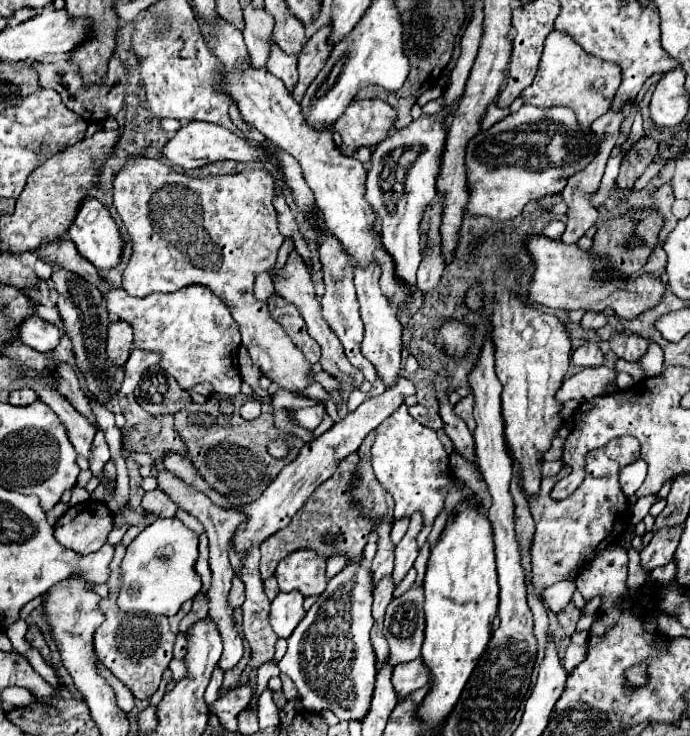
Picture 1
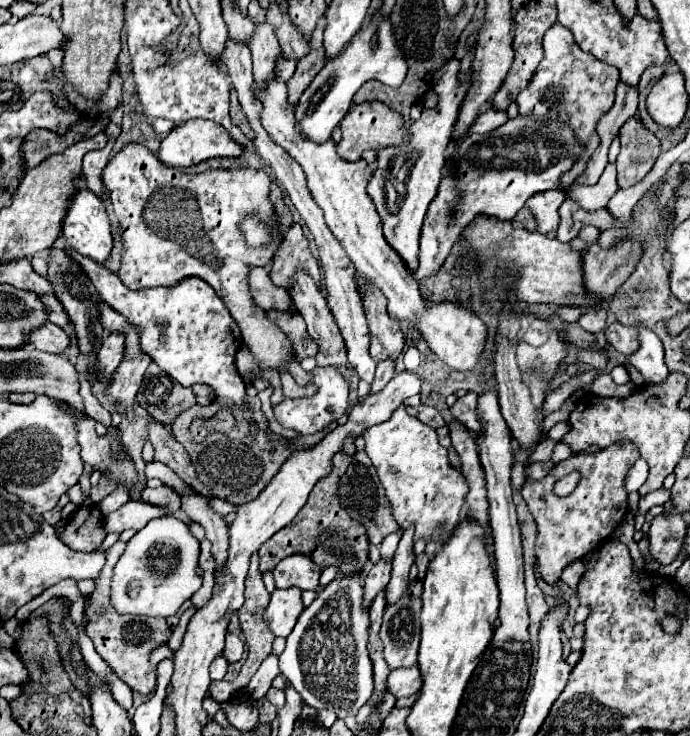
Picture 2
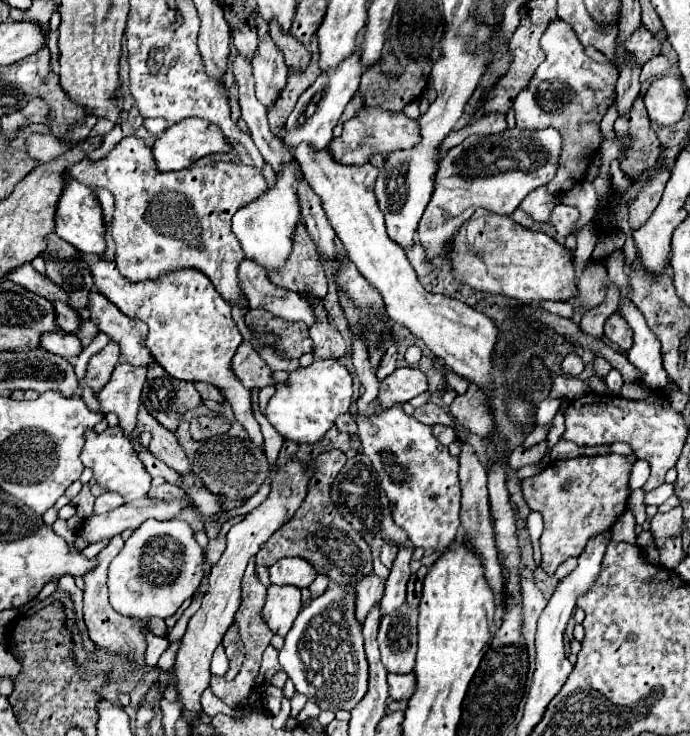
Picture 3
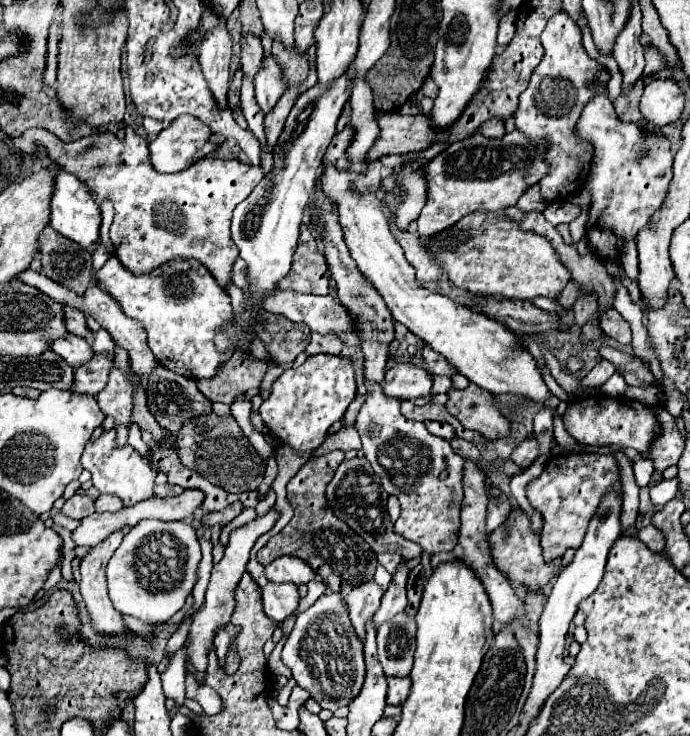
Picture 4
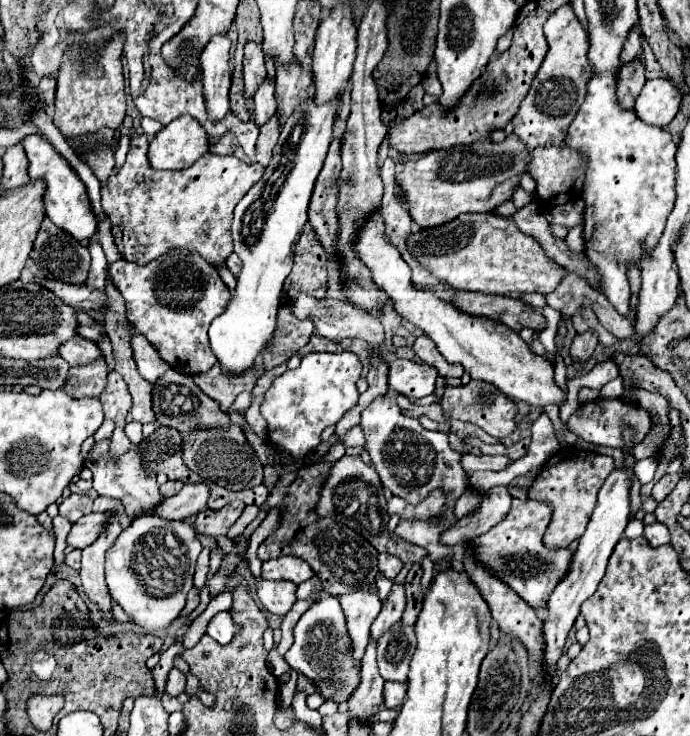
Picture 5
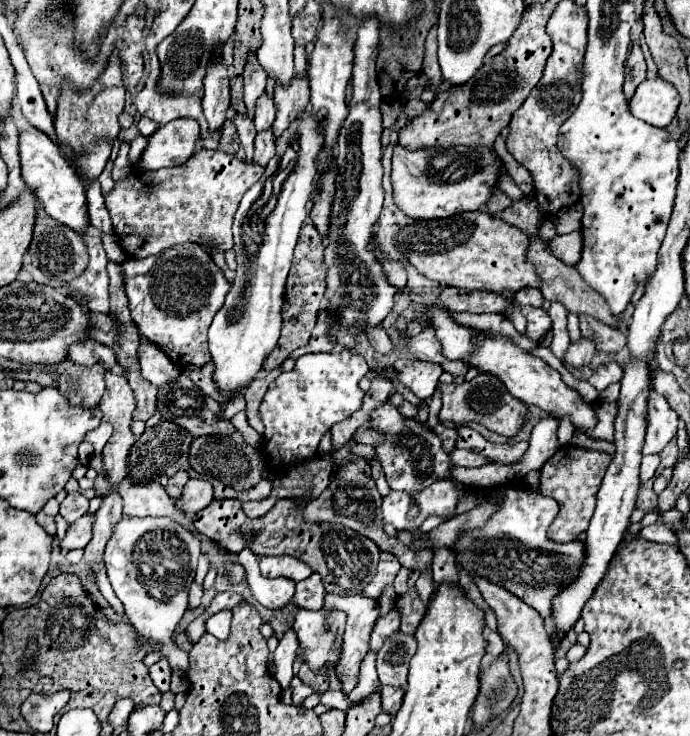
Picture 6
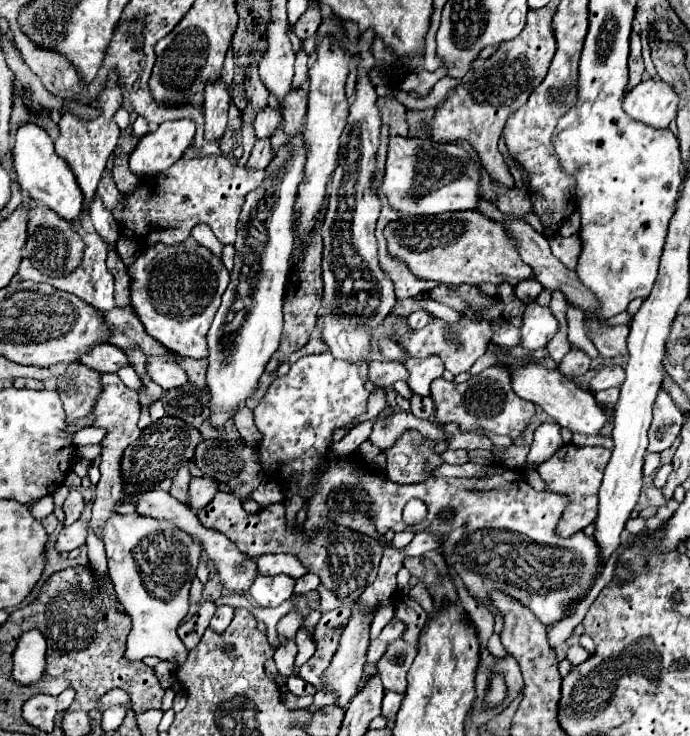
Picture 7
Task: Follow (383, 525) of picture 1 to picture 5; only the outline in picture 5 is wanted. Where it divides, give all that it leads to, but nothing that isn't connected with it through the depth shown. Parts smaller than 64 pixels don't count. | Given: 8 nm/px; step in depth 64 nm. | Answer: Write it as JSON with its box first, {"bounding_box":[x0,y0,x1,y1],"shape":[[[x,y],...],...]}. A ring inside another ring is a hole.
{"bounding_box":[338,590,382,658],"shape":[[[356,590],[352,594],[338,596],[338,600],[348,620],[348,634],[352,638],[352,648],[354,648],[352,654],[354,658],[362,658],[370,636],[370,626],[382,608],[378,592]]]}

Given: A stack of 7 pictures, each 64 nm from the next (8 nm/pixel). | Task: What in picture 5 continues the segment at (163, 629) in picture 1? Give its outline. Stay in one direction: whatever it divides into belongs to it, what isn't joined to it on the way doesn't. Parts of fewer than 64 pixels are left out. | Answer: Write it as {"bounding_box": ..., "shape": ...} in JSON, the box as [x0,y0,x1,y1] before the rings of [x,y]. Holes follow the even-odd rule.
{"bounding_box":[80,512,122,620],"shape":[[[110,512],[110,526],[108,530],[88,548],[82,550],[82,568],[80,568],[80,578],[82,578],[82,588],[88,600],[98,604],[102,618],[104,620],[114,620],[112,614],[112,600],[108,594],[108,586],[104,580],[104,556],[106,550],[116,542],[120,536],[122,528],[118,522],[118,514]]]}

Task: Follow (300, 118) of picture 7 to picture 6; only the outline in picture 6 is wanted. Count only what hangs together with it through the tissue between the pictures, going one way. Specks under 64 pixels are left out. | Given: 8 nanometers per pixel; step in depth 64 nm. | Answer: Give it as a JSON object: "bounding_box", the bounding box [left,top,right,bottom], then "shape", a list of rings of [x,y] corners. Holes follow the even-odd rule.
{"bounding_box":[272,76,310,136],"shape":[[[296,76],[290,80],[288,86],[276,84],[274,88],[274,104],[276,104],[276,120],[272,130],[280,136],[288,124],[308,108],[310,104],[310,90],[308,90],[308,76]]]}

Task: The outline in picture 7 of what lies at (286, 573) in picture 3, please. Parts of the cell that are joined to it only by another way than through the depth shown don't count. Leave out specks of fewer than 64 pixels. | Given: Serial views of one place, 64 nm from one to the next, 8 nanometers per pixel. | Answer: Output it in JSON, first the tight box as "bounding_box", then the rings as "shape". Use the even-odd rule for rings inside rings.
{"bounding_box":[258,554,308,578],"shape":[[[266,554],[258,558],[258,572],[264,576],[276,576],[286,574],[290,578],[302,578],[308,574],[308,570],[302,566],[302,562],[292,554]]]}

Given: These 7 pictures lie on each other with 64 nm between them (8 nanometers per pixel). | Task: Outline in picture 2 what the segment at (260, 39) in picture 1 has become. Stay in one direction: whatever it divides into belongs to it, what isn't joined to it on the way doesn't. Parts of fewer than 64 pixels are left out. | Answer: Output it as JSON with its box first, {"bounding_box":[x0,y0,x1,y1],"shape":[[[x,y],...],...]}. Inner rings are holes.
{"bounding_box":[246,22,280,78],"shape":[[[270,22],[254,24],[254,34],[246,40],[252,60],[254,60],[254,78],[276,78],[272,66],[280,54],[280,46]]]}

